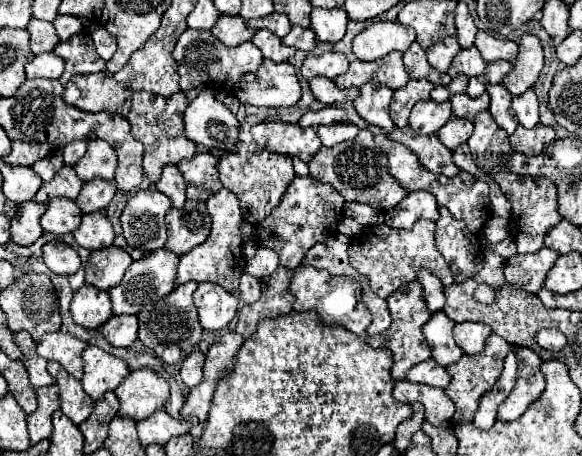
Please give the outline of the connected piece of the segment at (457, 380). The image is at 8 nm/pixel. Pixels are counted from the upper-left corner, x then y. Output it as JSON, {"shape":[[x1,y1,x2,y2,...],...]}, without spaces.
{"shape":[[490,335,486,339,486,347,484,347,484,351,480,355,474,355,474,357,464,355,458,363,452,363,452,365,446,367,446,371,452,375,452,381,450,381,450,385,444,391,456,405,456,413,452,417,452,425,464,425,464,423,472,423,474,421,474,415,476,415,476,409,478,409,478,401,488,389,492,389,496,385,496,379,500,377,500,371,502,371,502,365,504,365,504,357,508,355,508,351,512,351,512,345,508,341,504,341,498,335]]}

